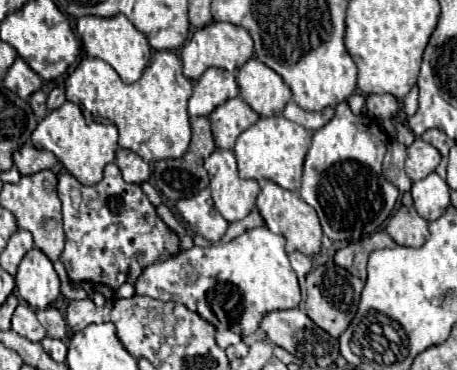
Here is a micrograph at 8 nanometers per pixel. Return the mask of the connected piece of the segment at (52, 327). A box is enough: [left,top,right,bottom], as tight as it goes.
[37,307,67,339]

